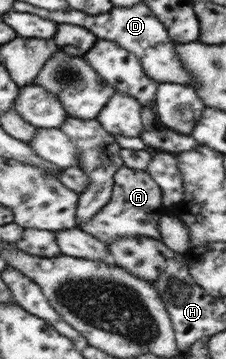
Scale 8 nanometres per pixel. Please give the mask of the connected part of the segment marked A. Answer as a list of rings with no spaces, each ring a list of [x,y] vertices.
[[[123,165],[113,176],[110,200],[89,221],[77,224],[77,227],[106,244],[116,237],[130,238],[138,235],[161,240],[158,221],[170,211],[162,204],[160,187],[148,173]]]

